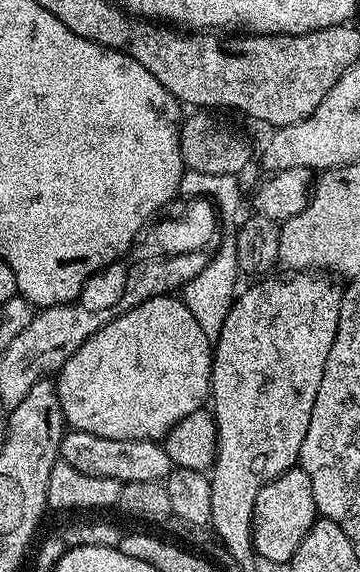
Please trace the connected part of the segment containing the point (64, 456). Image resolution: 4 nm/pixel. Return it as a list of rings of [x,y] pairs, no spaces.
[[[70,430],[62,437],[58,455],[61,463],[76,466],[80,474],[92,474],[96,478],[116,478],[121,484],[162,482],[172,471],[166,449],[157,440],[100,438],[91,432]]]

